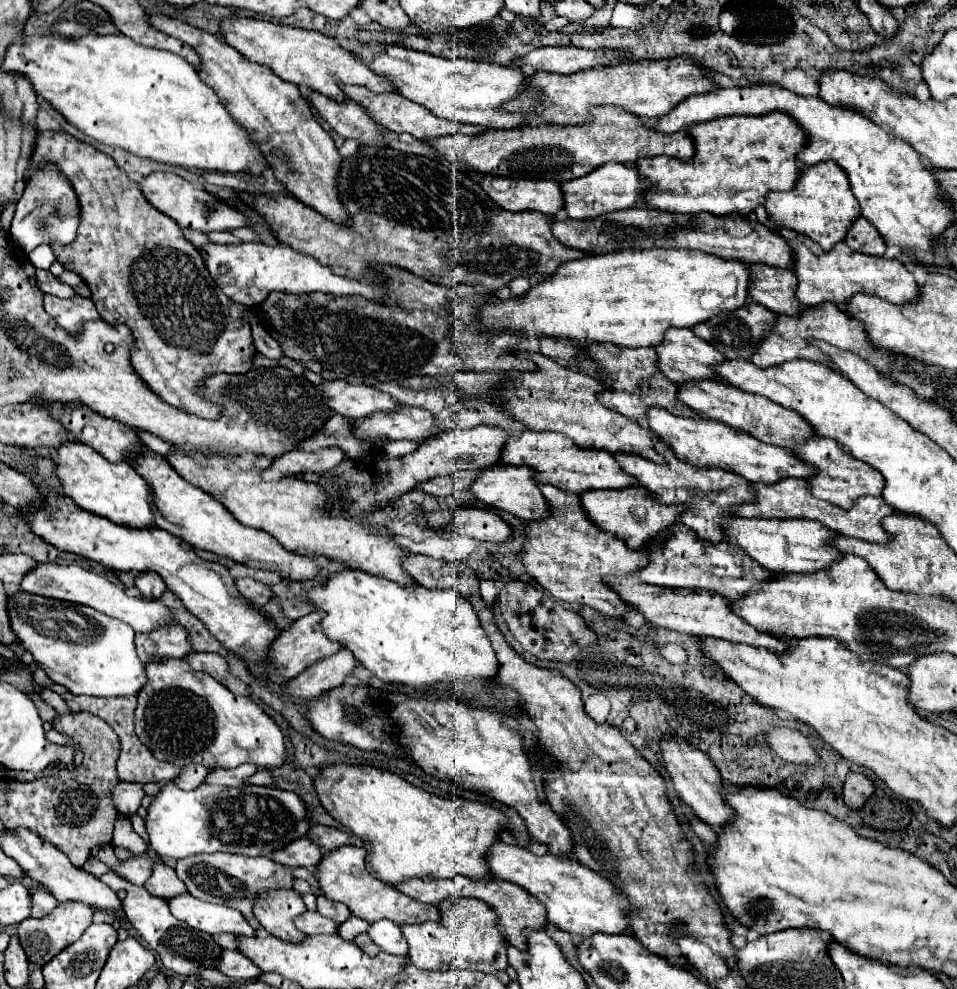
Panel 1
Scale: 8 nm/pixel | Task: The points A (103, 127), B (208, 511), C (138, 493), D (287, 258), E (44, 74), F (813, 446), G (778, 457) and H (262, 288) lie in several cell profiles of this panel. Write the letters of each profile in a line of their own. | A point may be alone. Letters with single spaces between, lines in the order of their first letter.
A E
B
C
D H
F
G

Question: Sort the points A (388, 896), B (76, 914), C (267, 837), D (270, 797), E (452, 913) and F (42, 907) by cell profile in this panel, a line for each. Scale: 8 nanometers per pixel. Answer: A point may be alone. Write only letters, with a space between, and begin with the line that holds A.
A
B
C D
E
F

